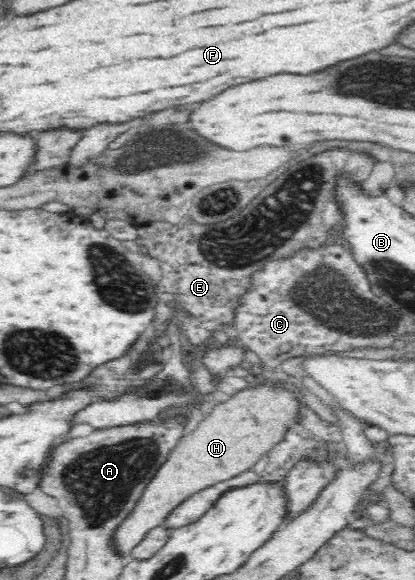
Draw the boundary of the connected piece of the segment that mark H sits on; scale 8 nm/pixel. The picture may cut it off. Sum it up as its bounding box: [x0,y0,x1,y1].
[109,385,297,559]

